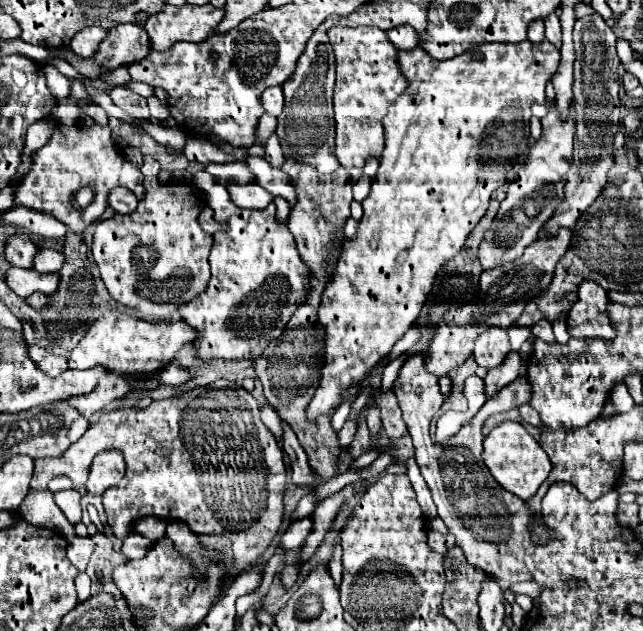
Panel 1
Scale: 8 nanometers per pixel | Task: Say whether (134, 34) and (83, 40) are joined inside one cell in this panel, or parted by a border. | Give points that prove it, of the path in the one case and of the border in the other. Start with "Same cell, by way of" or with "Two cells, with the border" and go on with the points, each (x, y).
Two cells, with the border (70, 48), (80, 55), (93, 54), (97, 51), (100, 40), (106, 37), (108, 30)

